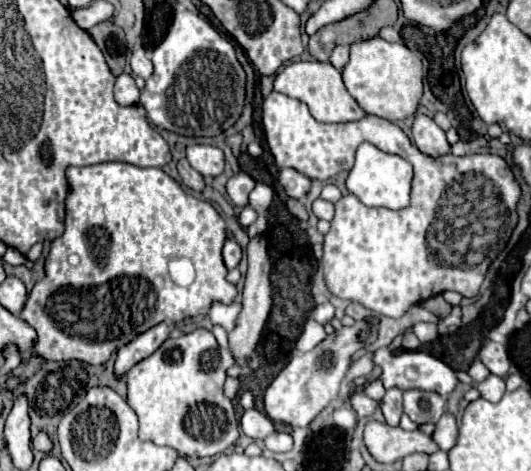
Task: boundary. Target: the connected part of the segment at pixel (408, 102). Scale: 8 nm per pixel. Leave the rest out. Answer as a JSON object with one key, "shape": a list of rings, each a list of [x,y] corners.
{"shape":[[[372,38],[350,46],[350,60],[342,70],[346,90],[364,108],[366,114],[386,118],[390,122],[404,120],[416,114],[423,95],[423,54],[406,48],[404,44],[390,44],[382,38]]]}

